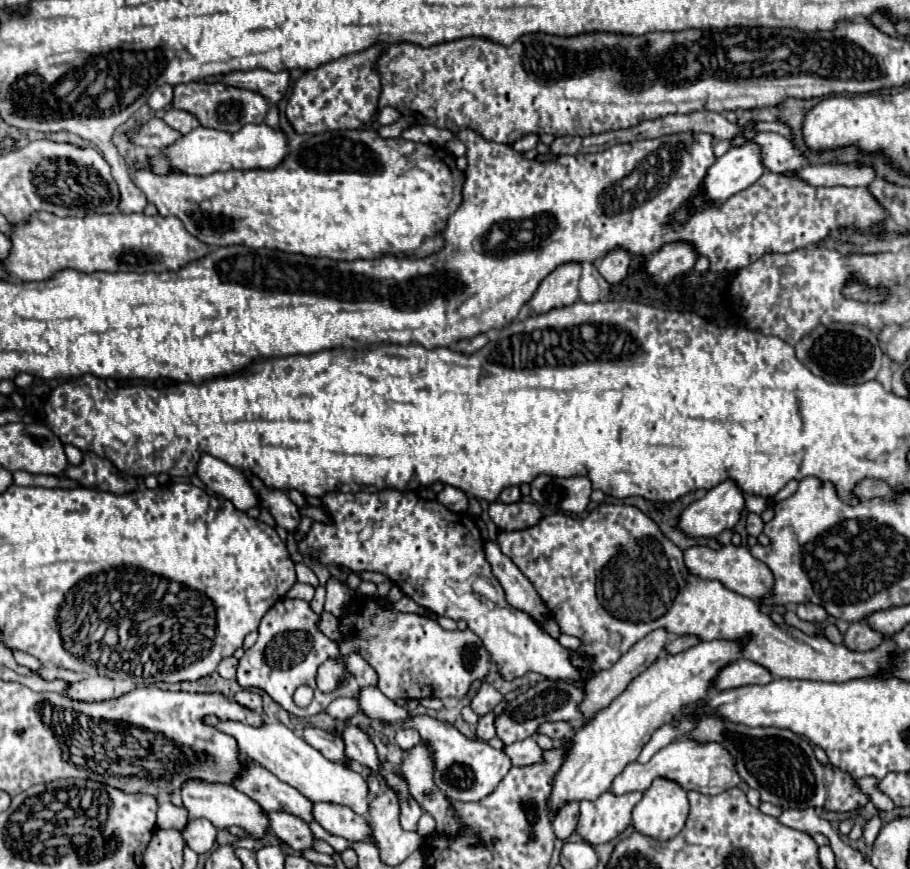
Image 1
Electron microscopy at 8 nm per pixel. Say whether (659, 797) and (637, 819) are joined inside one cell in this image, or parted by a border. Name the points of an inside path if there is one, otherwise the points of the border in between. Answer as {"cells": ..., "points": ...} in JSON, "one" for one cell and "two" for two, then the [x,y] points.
{"cells":"one","points":[[657,810]]}

